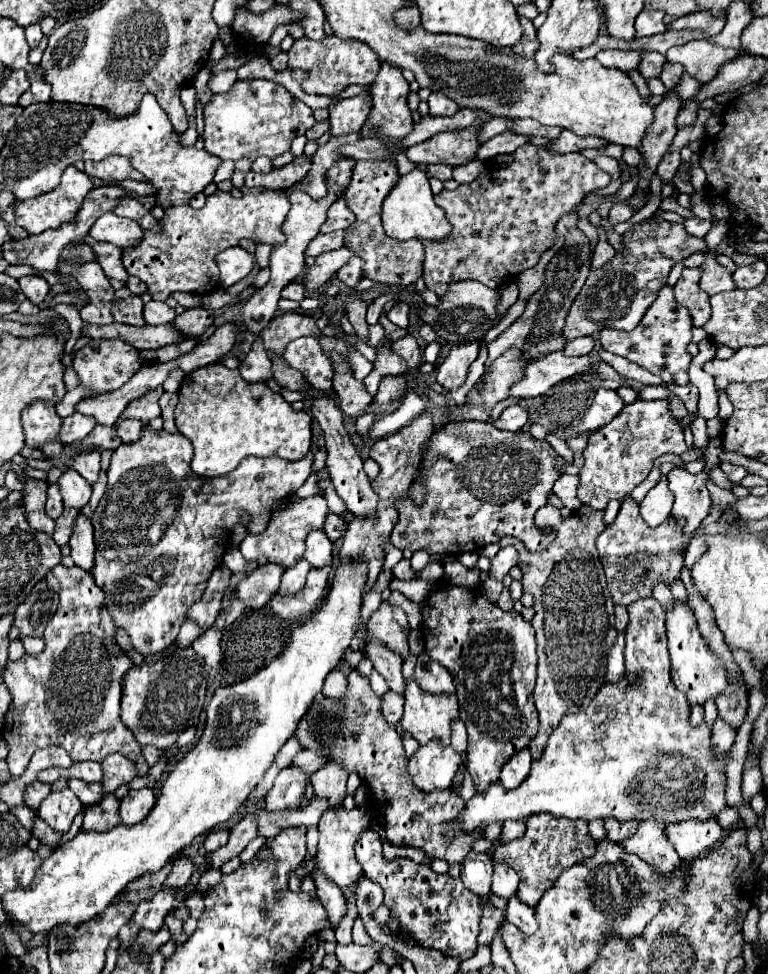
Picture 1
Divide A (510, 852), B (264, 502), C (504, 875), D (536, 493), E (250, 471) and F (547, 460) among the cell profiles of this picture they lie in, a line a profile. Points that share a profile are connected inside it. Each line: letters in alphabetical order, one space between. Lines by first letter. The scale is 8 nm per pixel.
A
B E
C
D F

